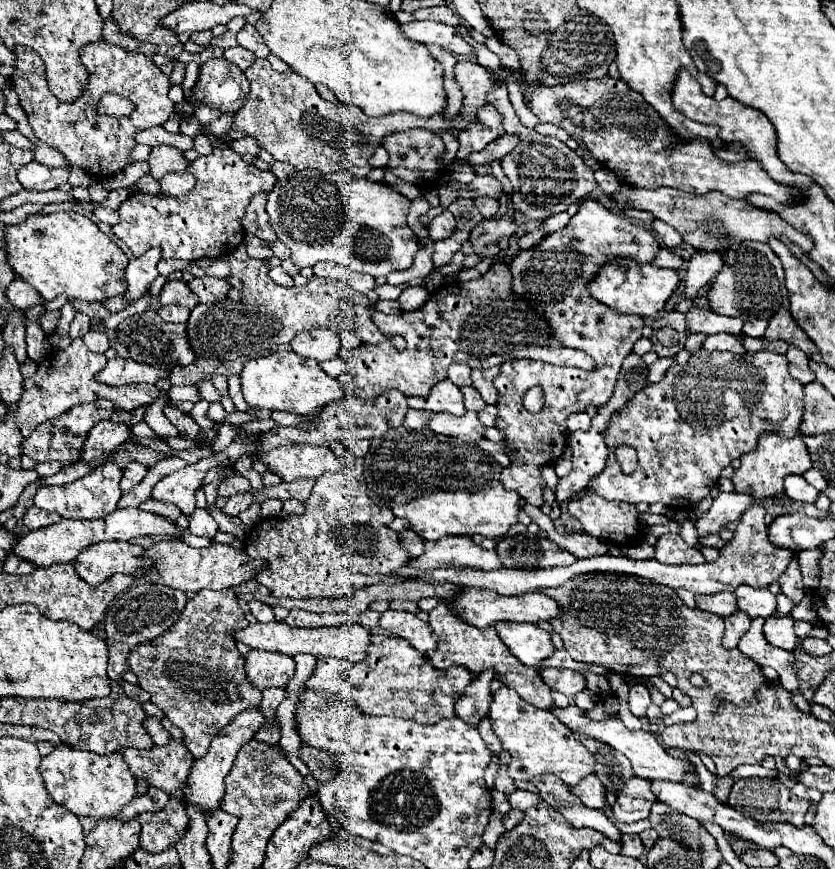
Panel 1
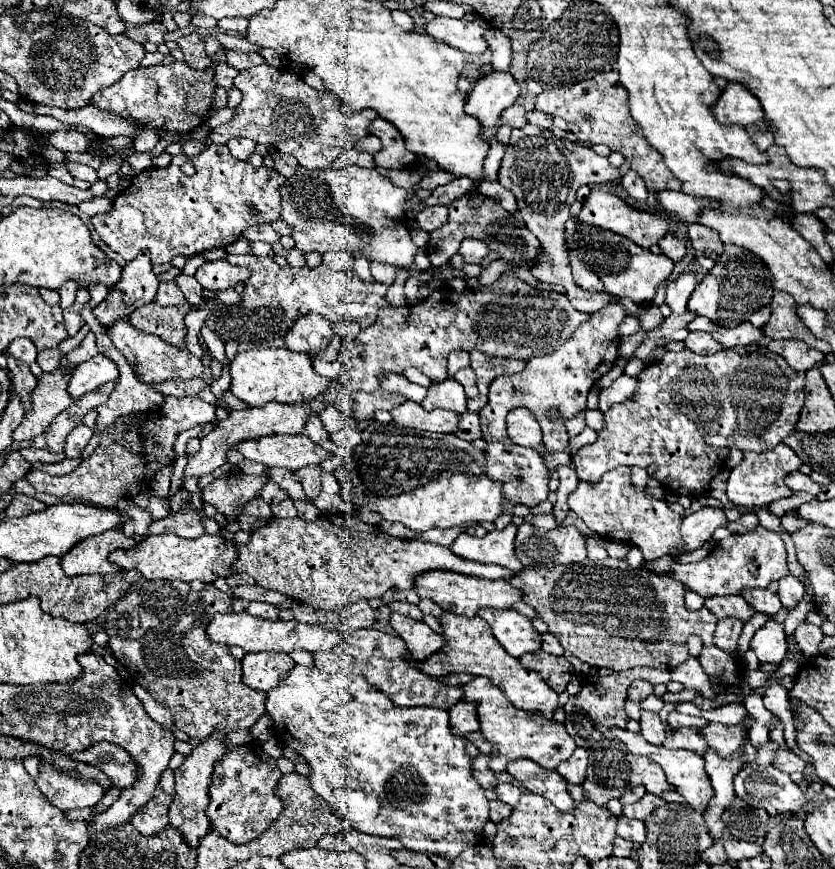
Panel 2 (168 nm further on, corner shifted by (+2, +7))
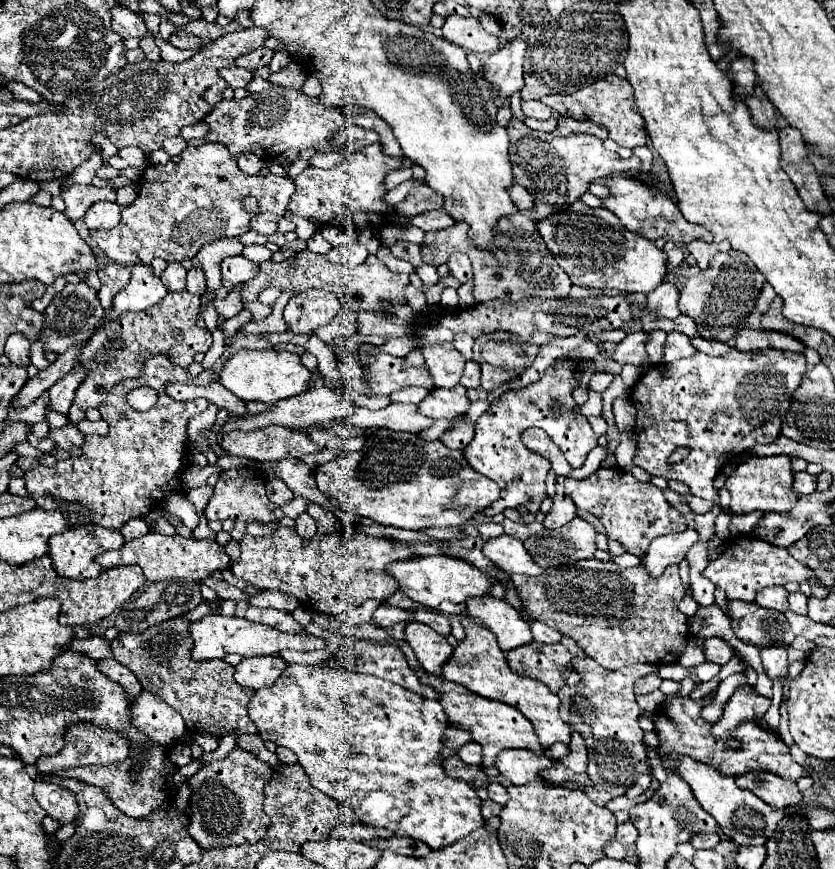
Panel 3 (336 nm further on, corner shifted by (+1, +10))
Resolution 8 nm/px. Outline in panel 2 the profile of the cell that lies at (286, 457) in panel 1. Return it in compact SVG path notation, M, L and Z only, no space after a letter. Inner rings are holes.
M265 435L259 439L241 441L235 449L249 461L257 461L267 467L283 467L289 471L321 463L331 455L323 447L315 445L307 435Z

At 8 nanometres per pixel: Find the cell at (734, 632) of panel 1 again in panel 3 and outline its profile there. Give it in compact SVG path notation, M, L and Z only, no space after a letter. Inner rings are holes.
M712 636L712 638L706 638L704 654L706 654L706 660L708 660L708 662L726 664L726 662L734 656L734 648L732 648L724 638Z

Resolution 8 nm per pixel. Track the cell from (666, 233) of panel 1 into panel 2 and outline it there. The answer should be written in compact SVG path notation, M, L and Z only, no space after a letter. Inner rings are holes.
M671 233L665 235L665 237L659 241L659 247L661 247L663 255L667 255L669 259L673 259L675 263L685 257L685 245L683 245L677 237L673 237Z

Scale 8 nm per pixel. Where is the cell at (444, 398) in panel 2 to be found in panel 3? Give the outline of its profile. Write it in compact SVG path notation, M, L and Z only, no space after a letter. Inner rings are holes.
M456 384L454 388L434 388L424 402L418 404L418 410L424 416L430 418L456 418L460 414L466 414L470 408L470 400L466 396L466 388L462 384Z

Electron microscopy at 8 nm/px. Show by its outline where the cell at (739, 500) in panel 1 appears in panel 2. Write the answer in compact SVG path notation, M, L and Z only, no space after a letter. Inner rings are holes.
M703 507L697 513L689 513L687 517L683 517L681 523L681 539L683 539L683 547L671 551L669 555L675 557L681 551L695 551L701 549L703 543L711 537L711 533L717 527L723 527L727 523L727 517L723 513L723 509L715 509L715 507Z

